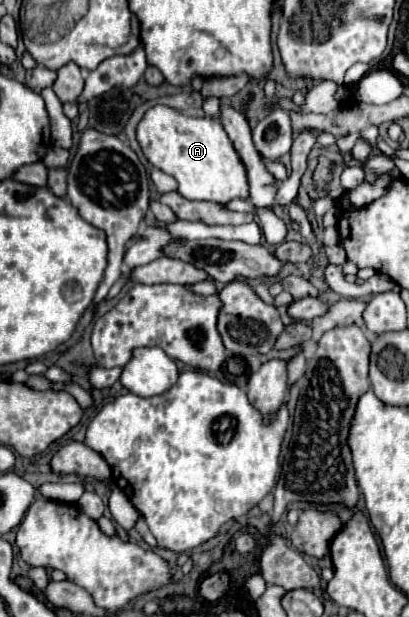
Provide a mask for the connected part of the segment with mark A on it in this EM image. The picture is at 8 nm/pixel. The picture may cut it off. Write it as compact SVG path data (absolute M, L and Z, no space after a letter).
M152 106L144 114L142 122L138 124L138 142L142 146L144 156L148 158L148 162L152 166L164 170L166 174L170 174L178 180L178 192L184 198L210 200L210 202L220 202L220 204L224 204L232 198L242 198L242 200L250 198L250 186L246 182L246 168L244 168L238 152L234 150L234 144L228 138L226 130L214 118L208 118L208 116L192 118L192 116L178 114L174 108L168 108L168 106Z

